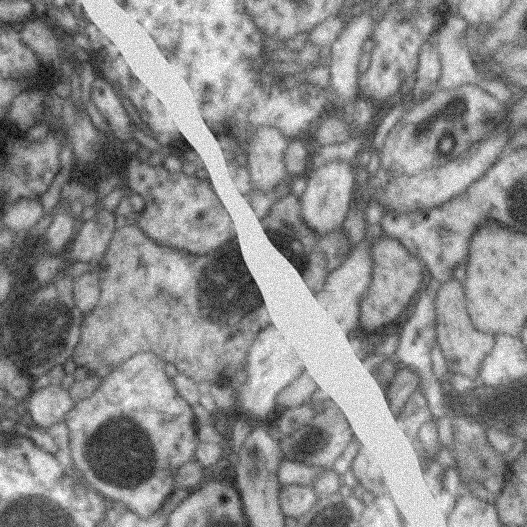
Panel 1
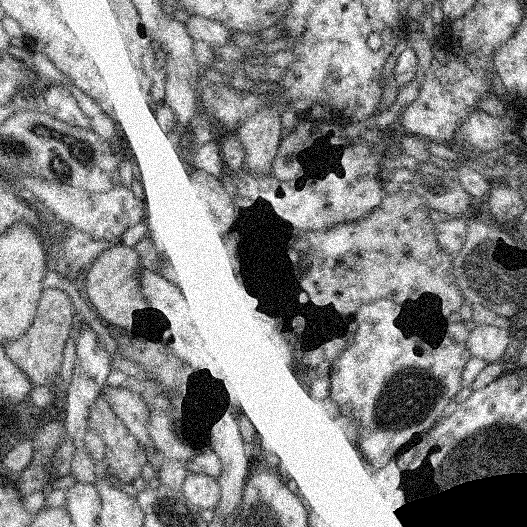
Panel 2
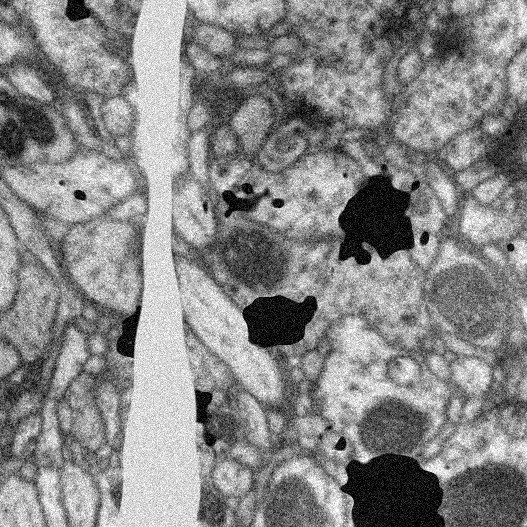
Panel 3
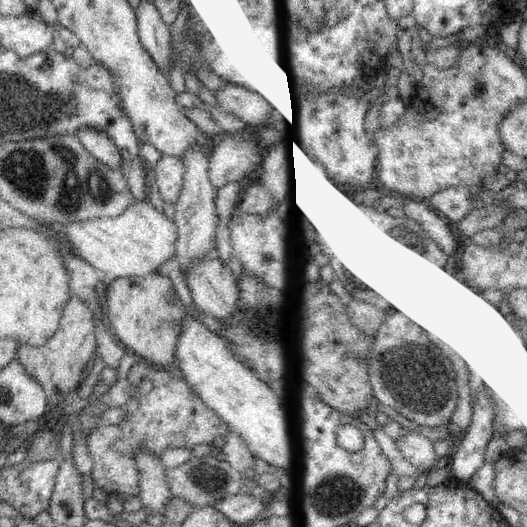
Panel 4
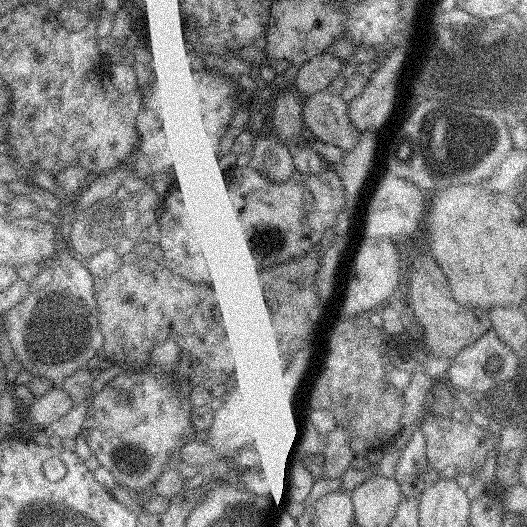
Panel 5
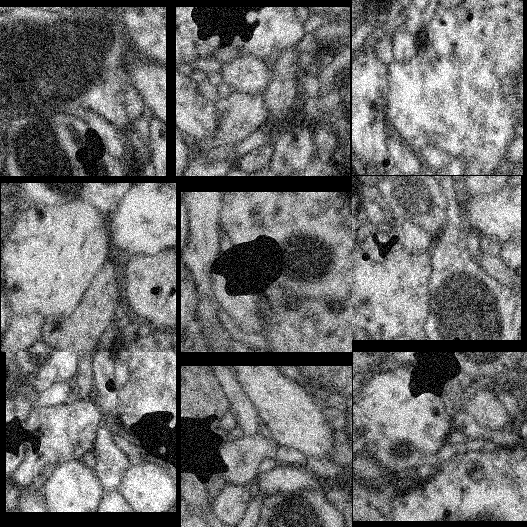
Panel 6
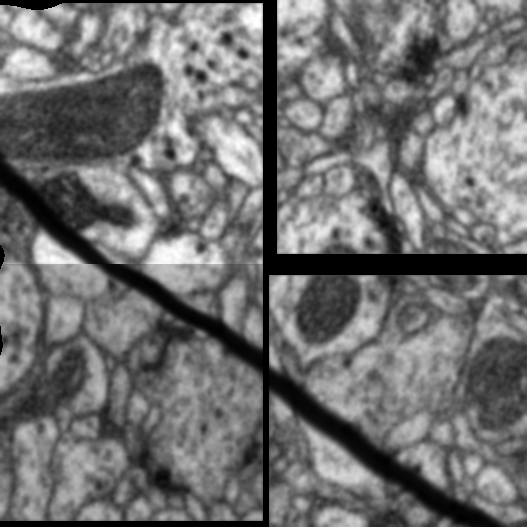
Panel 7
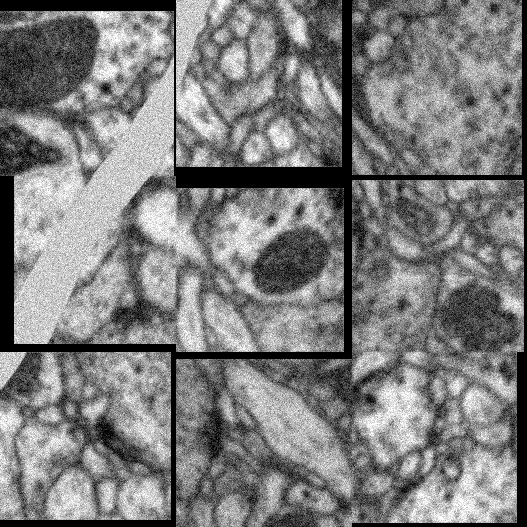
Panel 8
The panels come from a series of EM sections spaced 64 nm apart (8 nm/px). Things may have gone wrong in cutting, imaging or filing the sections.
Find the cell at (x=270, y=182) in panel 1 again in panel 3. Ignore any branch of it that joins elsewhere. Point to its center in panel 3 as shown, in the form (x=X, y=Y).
(x=250, y=121)

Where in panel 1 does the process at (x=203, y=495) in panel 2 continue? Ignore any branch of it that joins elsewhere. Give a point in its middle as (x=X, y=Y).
(x=294, y=501)

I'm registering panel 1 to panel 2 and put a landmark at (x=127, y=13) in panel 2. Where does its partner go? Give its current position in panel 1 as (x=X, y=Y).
(x=390, y=11)

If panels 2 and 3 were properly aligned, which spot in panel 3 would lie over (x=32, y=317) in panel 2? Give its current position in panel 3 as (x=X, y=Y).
(x=16, y=298)

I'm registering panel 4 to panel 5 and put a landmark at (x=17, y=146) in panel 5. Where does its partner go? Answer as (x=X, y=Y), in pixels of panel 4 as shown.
(x=500, y=173)

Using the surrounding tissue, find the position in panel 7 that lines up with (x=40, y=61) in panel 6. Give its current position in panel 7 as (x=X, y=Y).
(x=85, y=123)

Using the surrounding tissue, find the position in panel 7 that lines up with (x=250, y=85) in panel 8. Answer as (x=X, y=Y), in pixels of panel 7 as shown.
(x=321, y=135)

